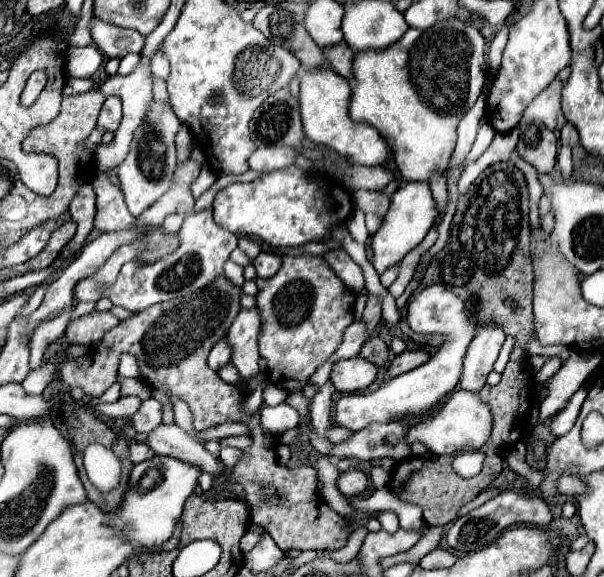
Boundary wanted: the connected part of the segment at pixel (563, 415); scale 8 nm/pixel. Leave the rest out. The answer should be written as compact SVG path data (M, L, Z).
M579 388L579 390L573 394L573 398L569 400L569 404L565 406L565 410L561 410L561 412L551 420L549 428L551 428L553 438L559 438L559 436L567 434L567 432L573 428L573 424L575 424L575 420L577 420L577 414L579 414L579 410L581 410L581 404L583 404L585 396L587 396L587 390L585 390L585 388Z

